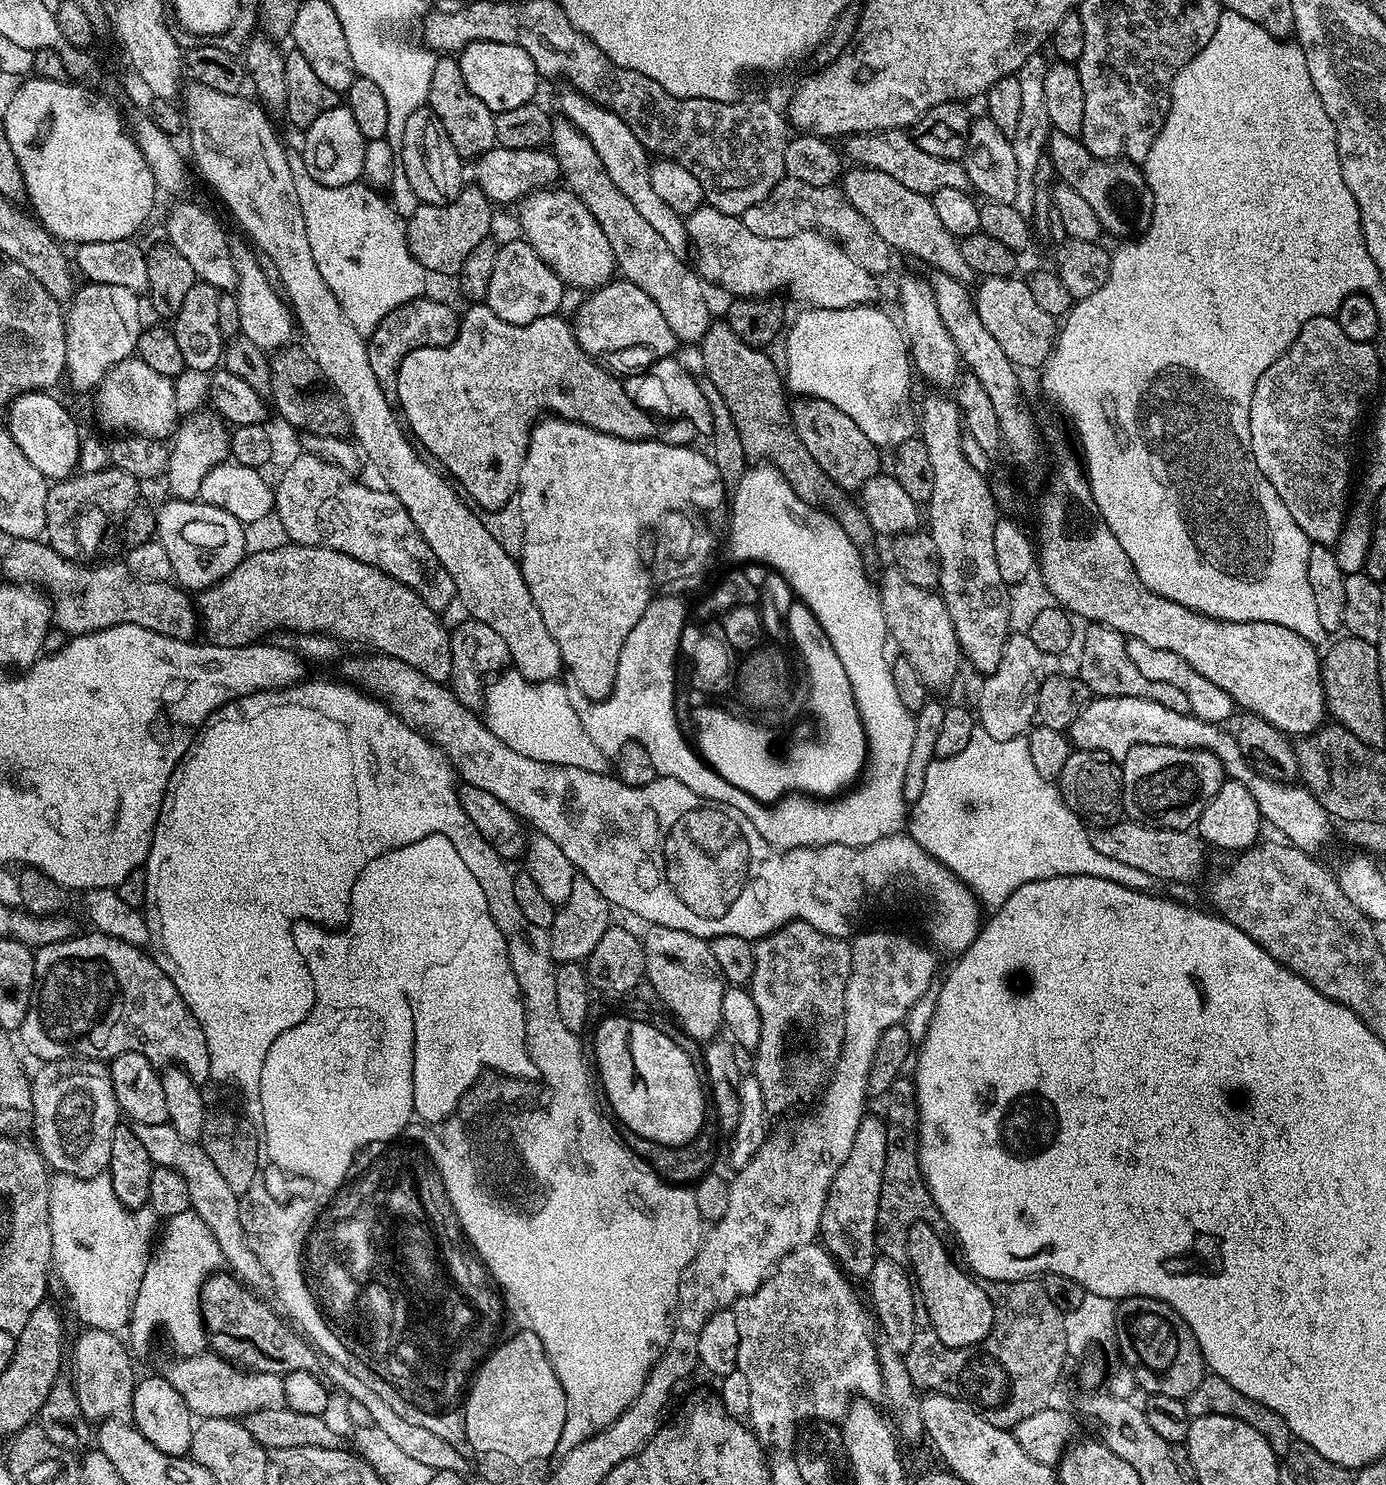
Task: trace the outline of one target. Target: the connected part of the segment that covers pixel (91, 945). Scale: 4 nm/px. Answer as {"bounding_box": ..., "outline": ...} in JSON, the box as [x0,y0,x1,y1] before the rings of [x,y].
{"bounding_box":[18,931,212,1085],"outline":[[[97,931],[91,935],[76,934],[70,940],[35,949],[32,1006],[18,1029],[22,1048],[24,1043],[25,1050],[37,1056],[40,1062],[67,1060],[70,1054],[111,1062],[118,1054],[137,1052],[157,1066],[179,1066],[193,1082],[203,1085],[204,1079],[207,1081],[212,1075],[206,1034],[202,1034],[202,1026],[198,1026],[198,1018],[194,1018],[186,1006],[184,996],[178,994],[178,986],[174,986],[172,979],[143,947],[103,936]]]}

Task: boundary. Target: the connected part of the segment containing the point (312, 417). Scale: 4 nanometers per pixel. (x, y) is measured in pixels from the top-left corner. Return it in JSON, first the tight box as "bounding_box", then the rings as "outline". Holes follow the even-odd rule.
{"bounding_box":[271,346,350,437],"outline":[[[285,346],[271,357],[272,390],[271,399],[274,408],[292,428],[301,428],[301,433],[314,436],[347,437],[350,432],[348,416],[339,396],[322,383],[320,367],[303,347]],[[321,384],[321,385],[320,385]],[[324,388],[325,389],[324,389]],[[276,399],[276,404],[275,400]]]}

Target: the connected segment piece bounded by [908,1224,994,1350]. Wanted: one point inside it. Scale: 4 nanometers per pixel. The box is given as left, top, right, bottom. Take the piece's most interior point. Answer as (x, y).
(961, 1313)

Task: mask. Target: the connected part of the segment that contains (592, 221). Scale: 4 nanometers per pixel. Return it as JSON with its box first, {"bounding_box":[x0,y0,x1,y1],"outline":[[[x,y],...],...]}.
{"bounding_box":[519,186,617,290],"outline":[[[545,186],[529,192],[519,201],[520,228],[523,239],[528,241],[543,260],[552,267],[565,285],[583,290],[595,290],[617,275],[614,250],[602,232],[602,226],[590,210],[573,192],[564,186]]]}

